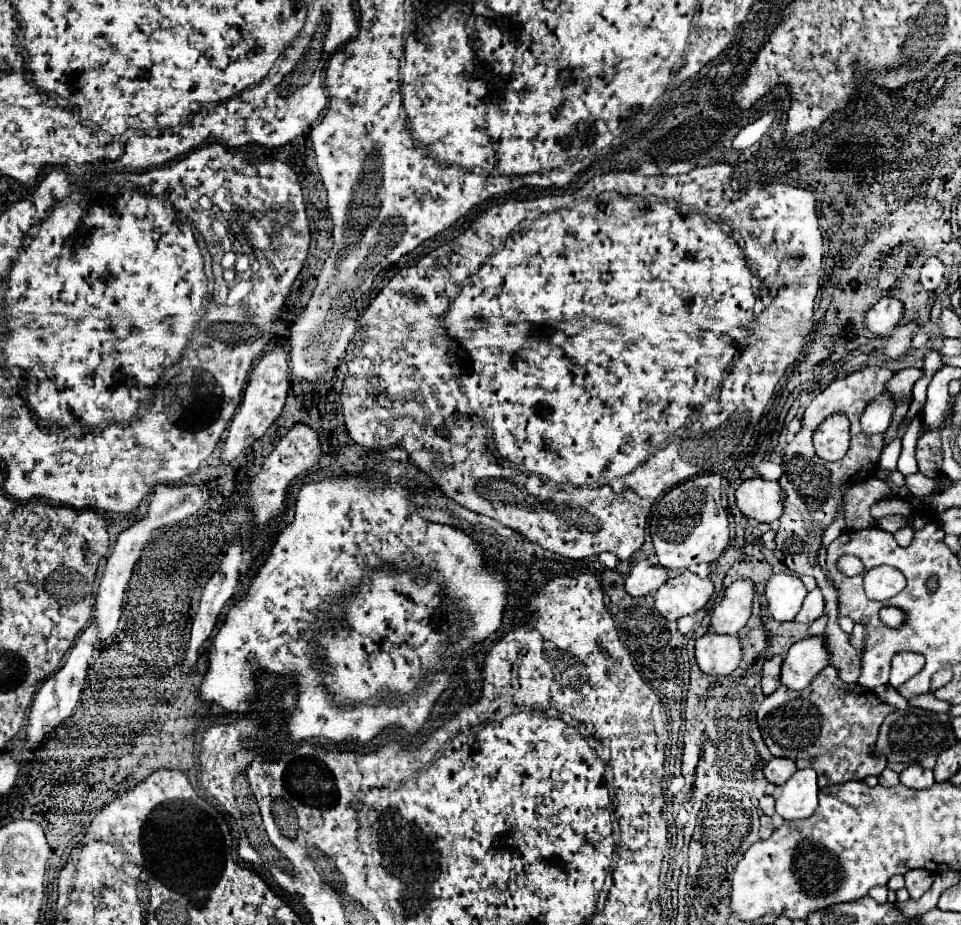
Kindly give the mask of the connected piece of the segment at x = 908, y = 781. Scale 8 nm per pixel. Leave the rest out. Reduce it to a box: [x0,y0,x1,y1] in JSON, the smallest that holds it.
[900,765,934,789]

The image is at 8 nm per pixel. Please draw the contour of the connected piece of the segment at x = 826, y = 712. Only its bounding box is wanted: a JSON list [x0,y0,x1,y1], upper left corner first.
[758,667,894,787]

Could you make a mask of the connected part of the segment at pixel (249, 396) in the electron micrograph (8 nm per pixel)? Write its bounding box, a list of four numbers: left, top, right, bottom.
[220,349,290,465]

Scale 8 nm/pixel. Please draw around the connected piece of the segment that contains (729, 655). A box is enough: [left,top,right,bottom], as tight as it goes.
[696,633,742,675]

